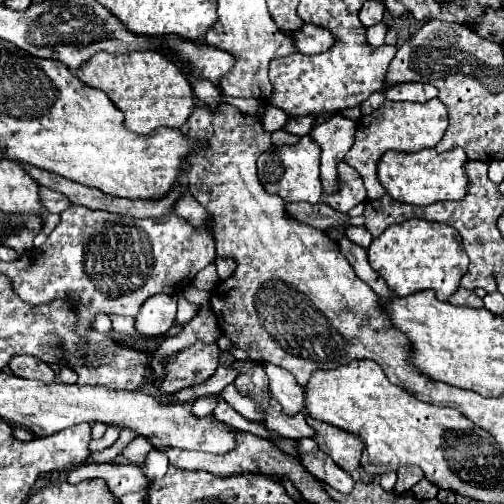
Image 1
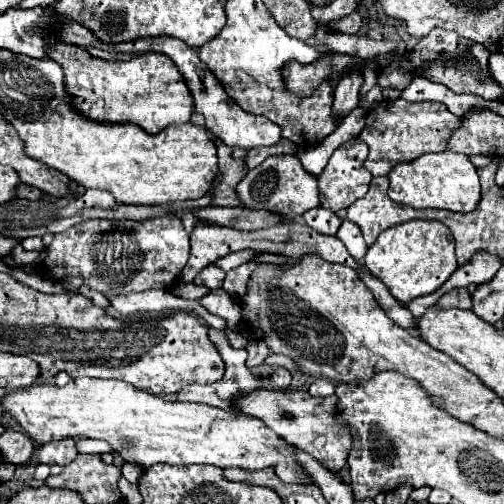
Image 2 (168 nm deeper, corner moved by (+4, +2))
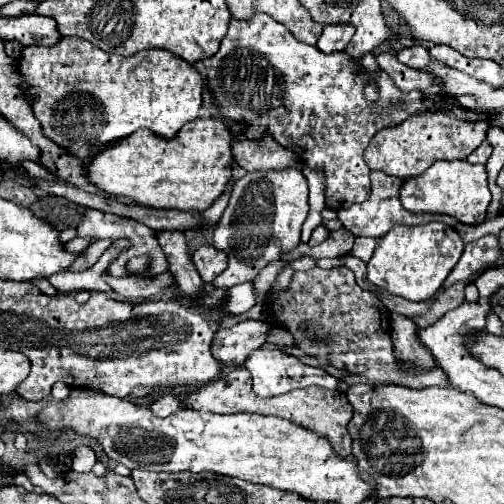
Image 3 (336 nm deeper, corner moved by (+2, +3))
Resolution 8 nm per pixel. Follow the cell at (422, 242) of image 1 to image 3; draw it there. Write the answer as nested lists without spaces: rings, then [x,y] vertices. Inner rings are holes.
[[[429,222],[419,226],[397,226],[391,228],[385,238],[379,238],[375,254],[367,262],[367,278],[371,284],[405,300],[431,300],[461,258],[463,248],[463,240],[447,224]]]

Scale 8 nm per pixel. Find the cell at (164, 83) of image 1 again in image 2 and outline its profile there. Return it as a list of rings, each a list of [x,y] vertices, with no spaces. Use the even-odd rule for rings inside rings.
[[[55,43],[51,47],[51,53],[47,53],[49,59],[57,59],[63,67],[65,73],[65,85],[67,93],[83,115],[95,119],[95,121],[111,121],[111,123],[135,123],[147,133],[159,133],[167,125],[173,123],[187,123],[191,113],[193,113],[193,97],[183,81],[183,75],[177,71],[175,63],[163,55],[163,53],[143,53],[139,57],[133,57],[129,61],[105,61],[93,57],[87,49],[79,45],[69,45],[69,43]]]

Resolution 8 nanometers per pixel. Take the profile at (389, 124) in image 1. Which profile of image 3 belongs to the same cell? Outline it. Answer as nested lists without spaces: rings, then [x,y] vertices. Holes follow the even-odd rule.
[[[451,112],[417,114],[399,126],[381,130],[377,138],[369,142],[365,150],[365,162],[371,170],[379,170],[401,180],[415,178],[437,160],[465,160],[485,140],[487,130],[489,124],[485,120],[465,122],[455,118]]]

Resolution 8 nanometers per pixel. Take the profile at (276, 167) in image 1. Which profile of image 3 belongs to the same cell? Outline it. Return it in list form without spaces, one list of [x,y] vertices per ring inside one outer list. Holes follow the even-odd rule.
[[[247,172],[233,184],[229,206],[225,208],[215,232],[213,246],[223,250],[229,258],[229,268],[211,284],[231,288],[235,284],[251,282],[269,262],[299,246],[301,226],[309,214],[309,188],[301,172]]]

